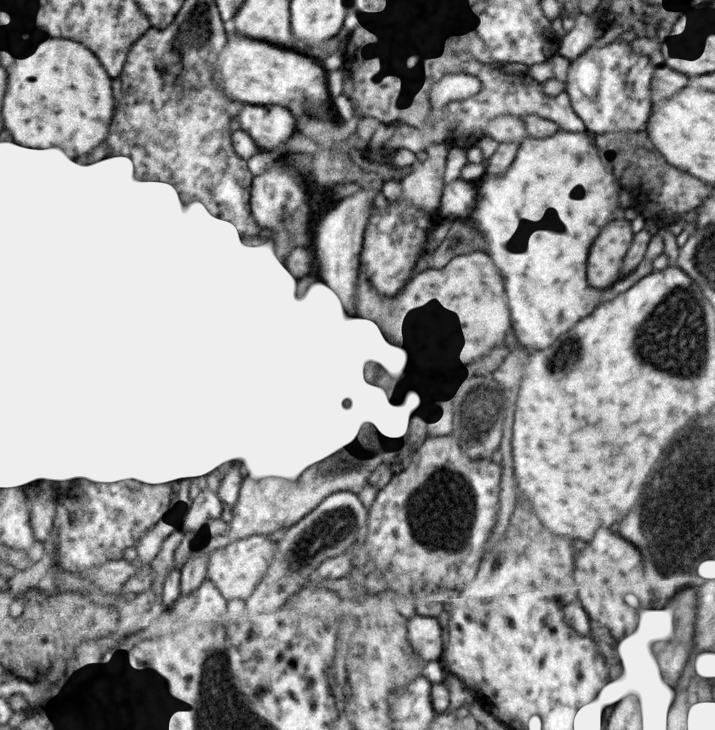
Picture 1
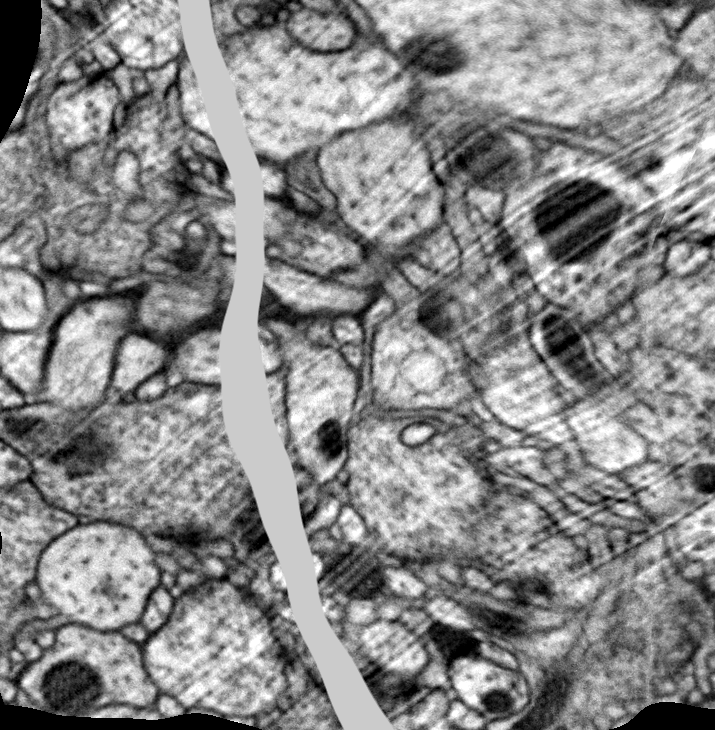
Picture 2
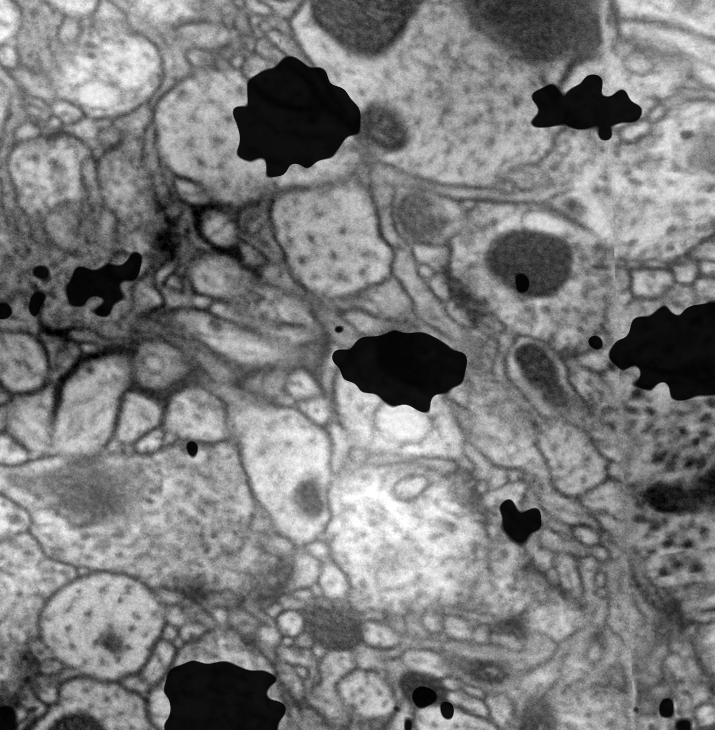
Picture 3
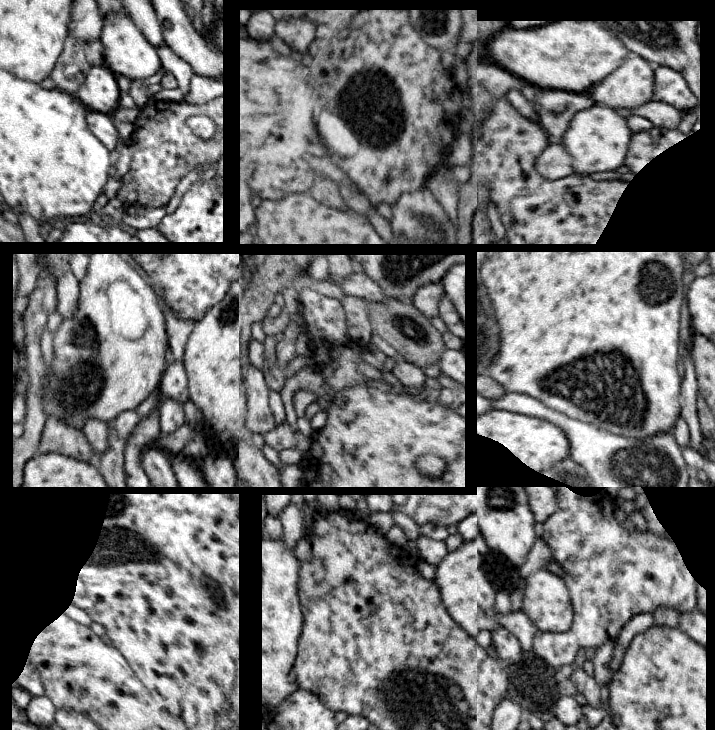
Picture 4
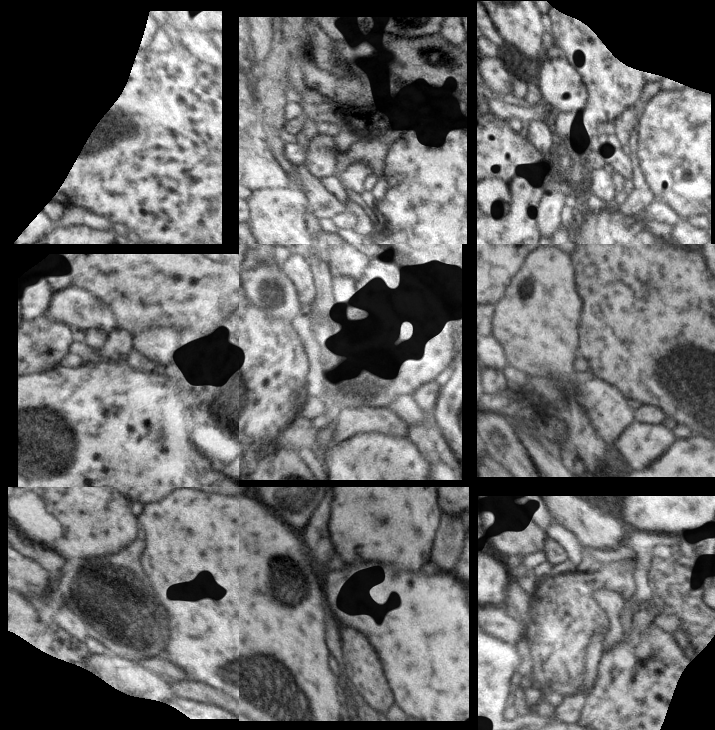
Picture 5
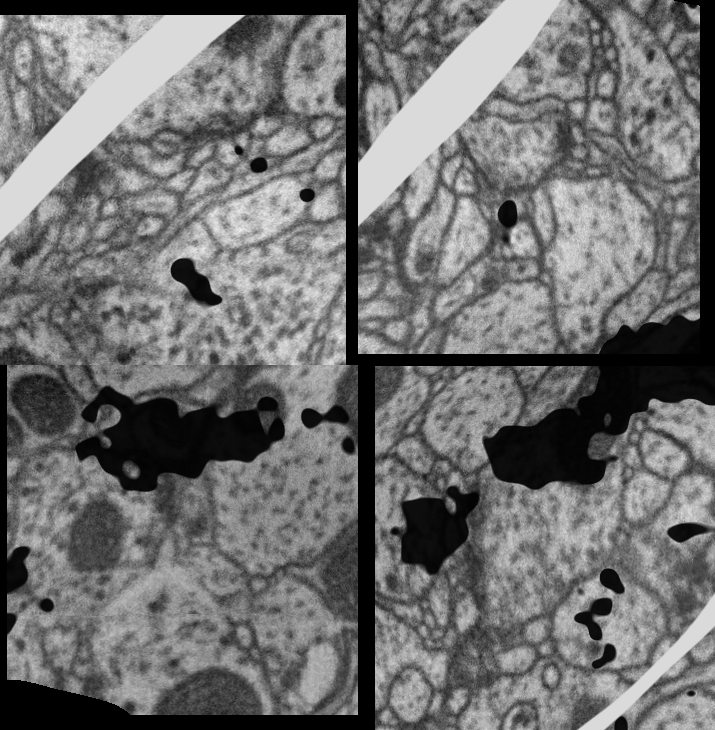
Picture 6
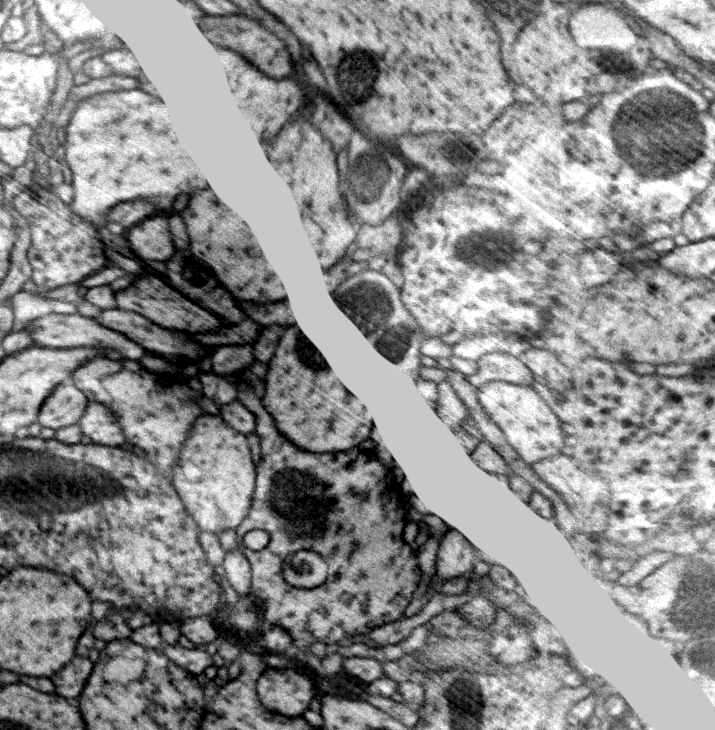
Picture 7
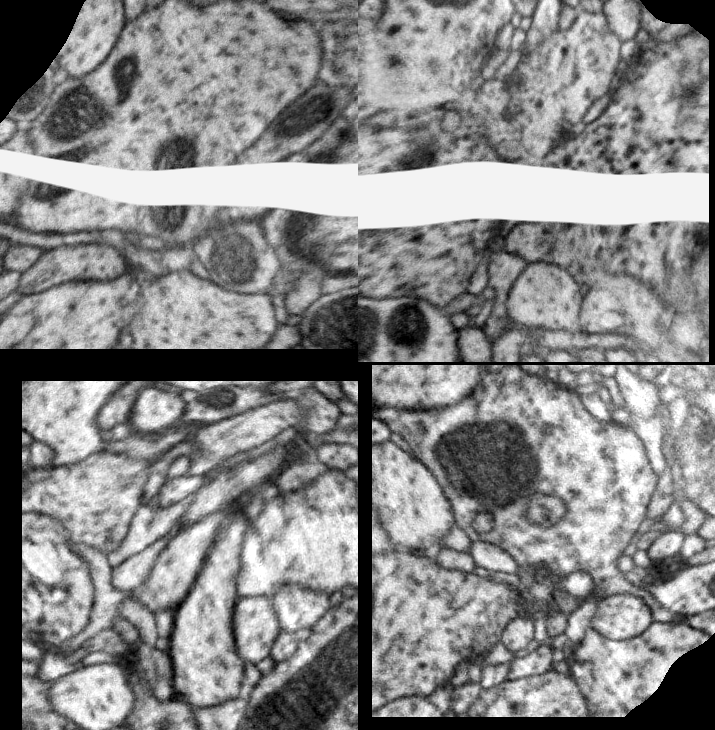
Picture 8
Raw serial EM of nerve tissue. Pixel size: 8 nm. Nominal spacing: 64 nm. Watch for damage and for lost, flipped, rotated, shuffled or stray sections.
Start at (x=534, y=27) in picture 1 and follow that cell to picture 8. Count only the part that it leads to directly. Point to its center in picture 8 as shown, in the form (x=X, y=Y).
(x=35, y=586)

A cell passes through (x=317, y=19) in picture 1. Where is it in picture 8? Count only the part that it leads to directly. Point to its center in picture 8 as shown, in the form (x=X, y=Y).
(x=98, y=698)

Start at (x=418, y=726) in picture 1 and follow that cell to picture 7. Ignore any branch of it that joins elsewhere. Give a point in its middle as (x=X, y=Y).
(x=703, y=259)

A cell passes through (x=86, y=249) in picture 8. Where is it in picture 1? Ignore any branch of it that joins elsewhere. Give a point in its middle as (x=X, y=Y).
(x=604, y=260)

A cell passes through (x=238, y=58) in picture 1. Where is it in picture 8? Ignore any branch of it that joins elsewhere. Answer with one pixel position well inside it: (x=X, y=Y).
(x=207, y=672)

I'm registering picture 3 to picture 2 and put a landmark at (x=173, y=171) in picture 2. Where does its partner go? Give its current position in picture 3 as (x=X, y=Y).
(x=151, y=222)

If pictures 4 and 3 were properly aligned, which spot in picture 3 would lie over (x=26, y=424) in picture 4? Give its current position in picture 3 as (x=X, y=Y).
(x=421, y=283)

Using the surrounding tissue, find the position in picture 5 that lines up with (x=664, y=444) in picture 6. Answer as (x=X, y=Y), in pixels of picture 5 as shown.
(x=650, y=450)

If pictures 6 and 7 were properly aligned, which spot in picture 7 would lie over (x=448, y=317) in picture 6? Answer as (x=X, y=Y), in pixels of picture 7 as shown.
(x=242, y=309)

